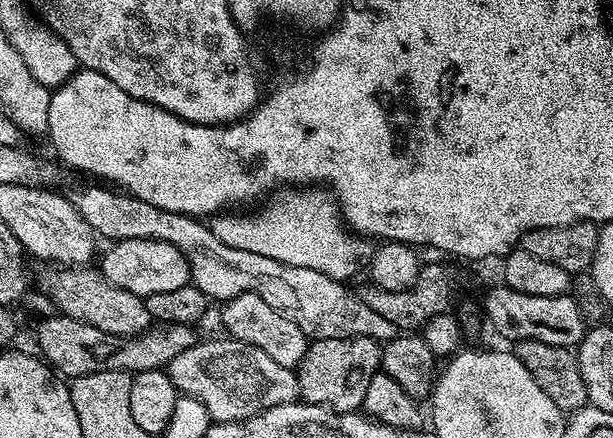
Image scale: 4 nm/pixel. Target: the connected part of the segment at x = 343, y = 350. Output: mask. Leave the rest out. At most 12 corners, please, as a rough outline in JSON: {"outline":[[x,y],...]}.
{"outline":[[314,339],[299,367],[305,403],[359,412],[381,370],[374,339]]}

